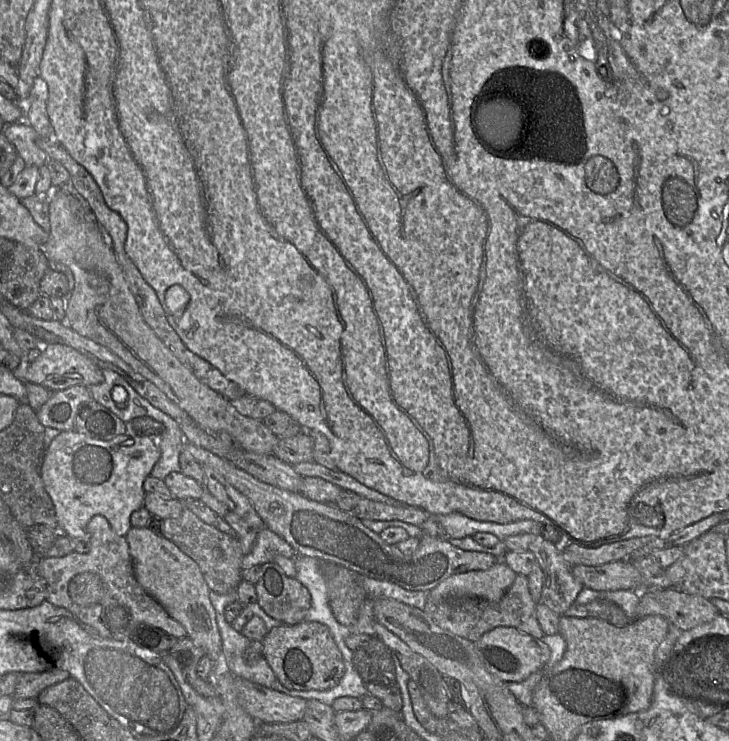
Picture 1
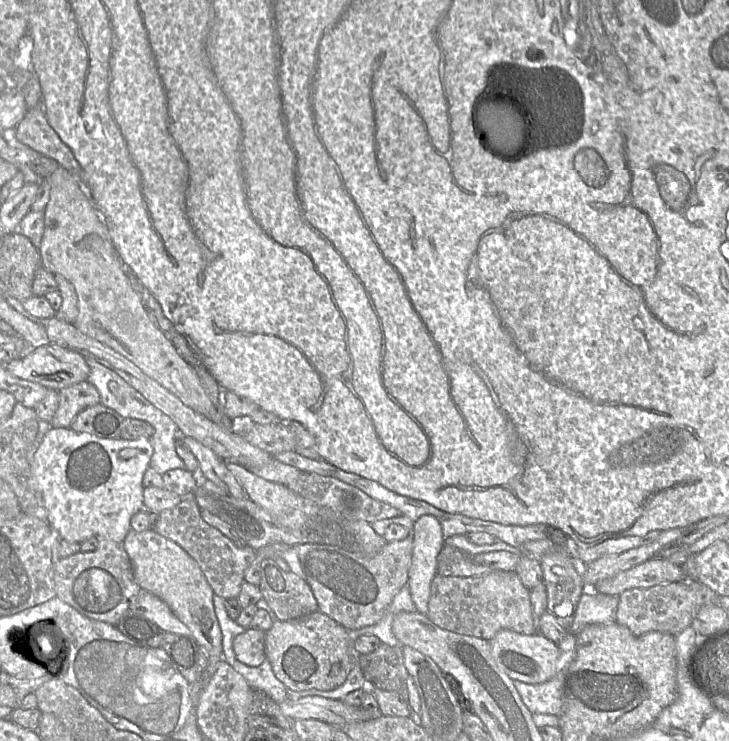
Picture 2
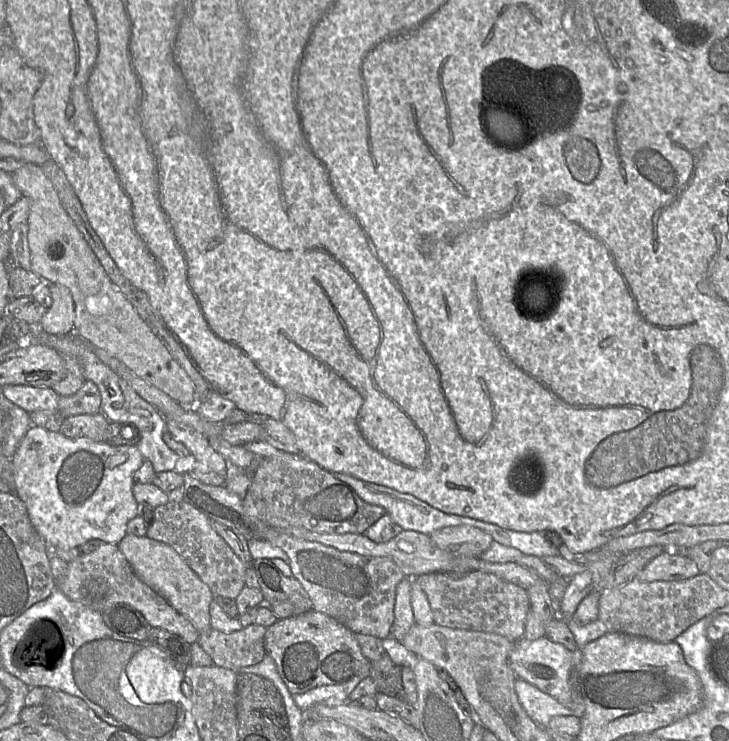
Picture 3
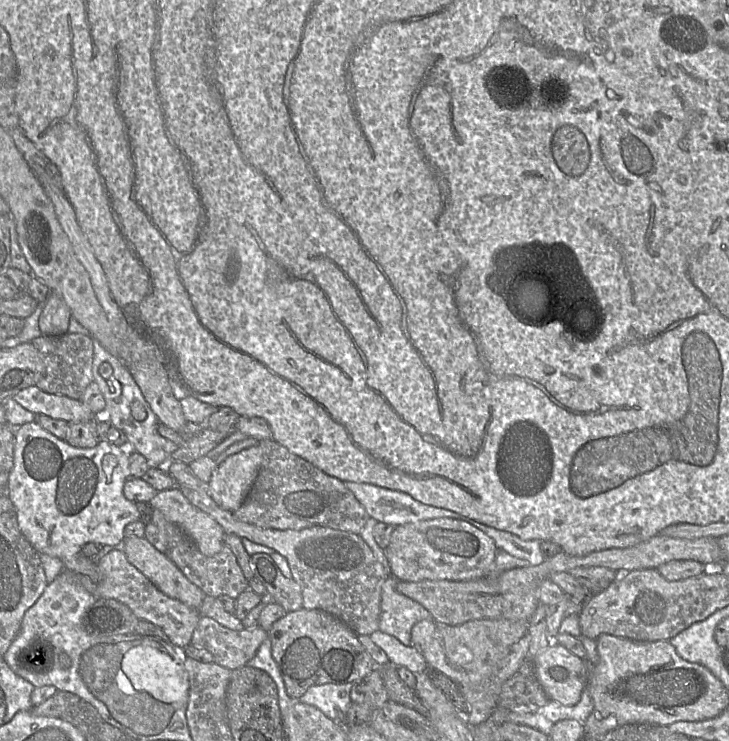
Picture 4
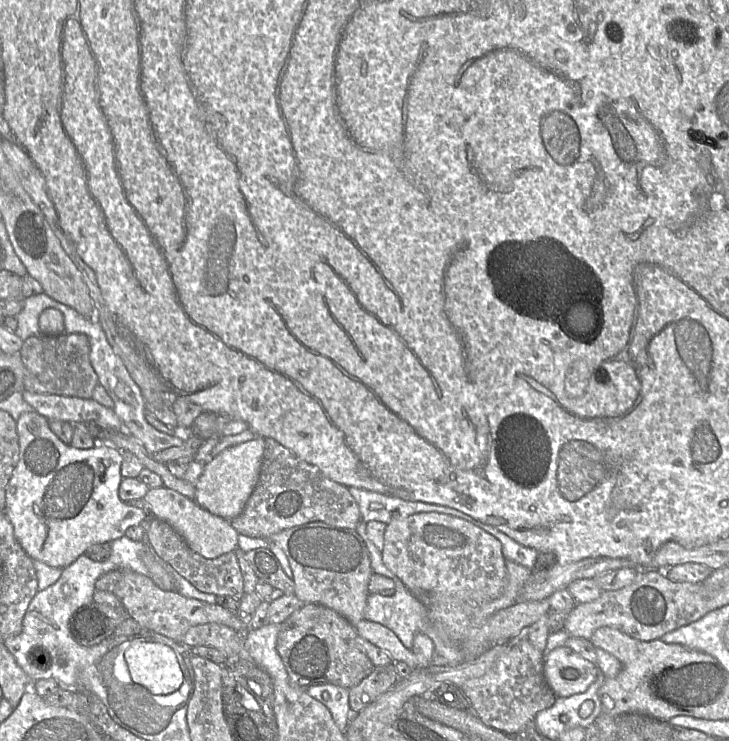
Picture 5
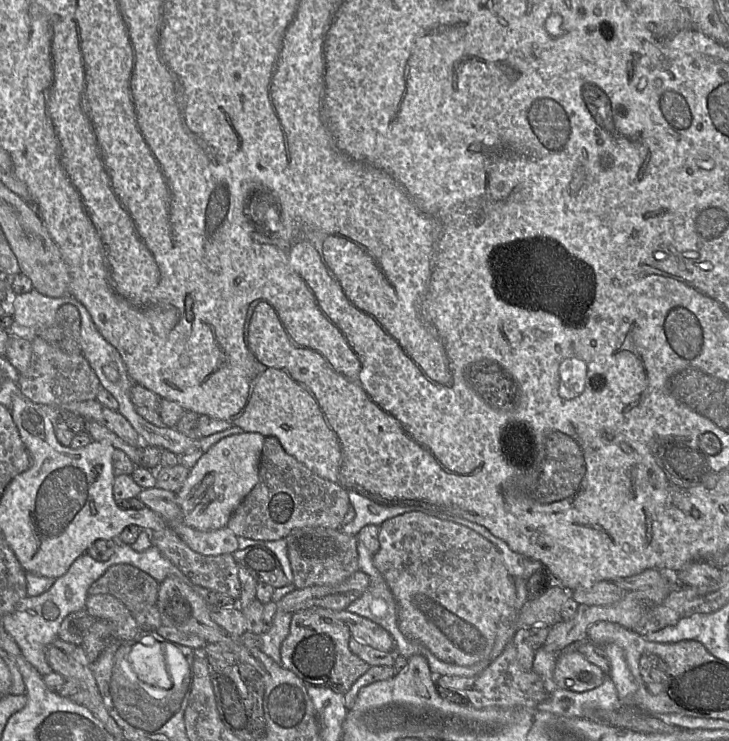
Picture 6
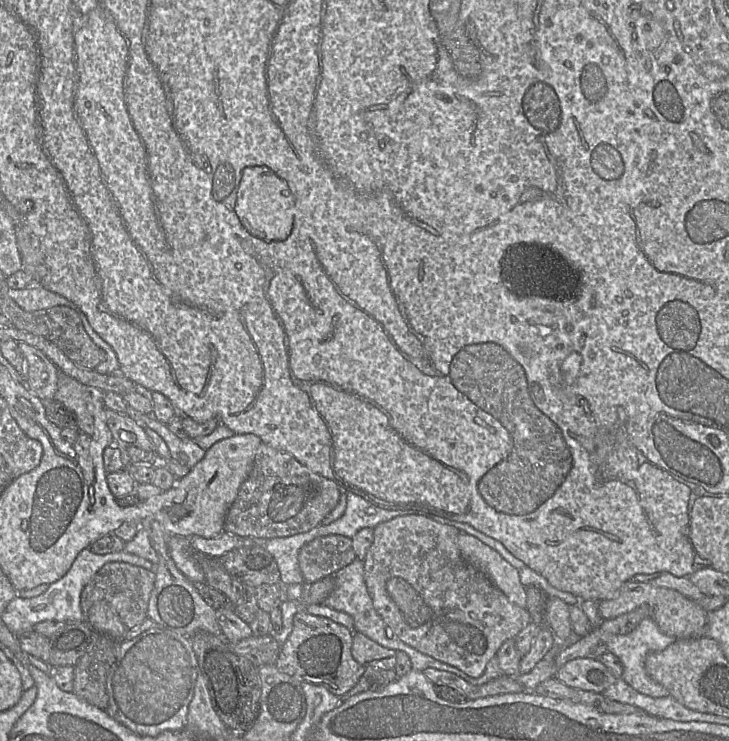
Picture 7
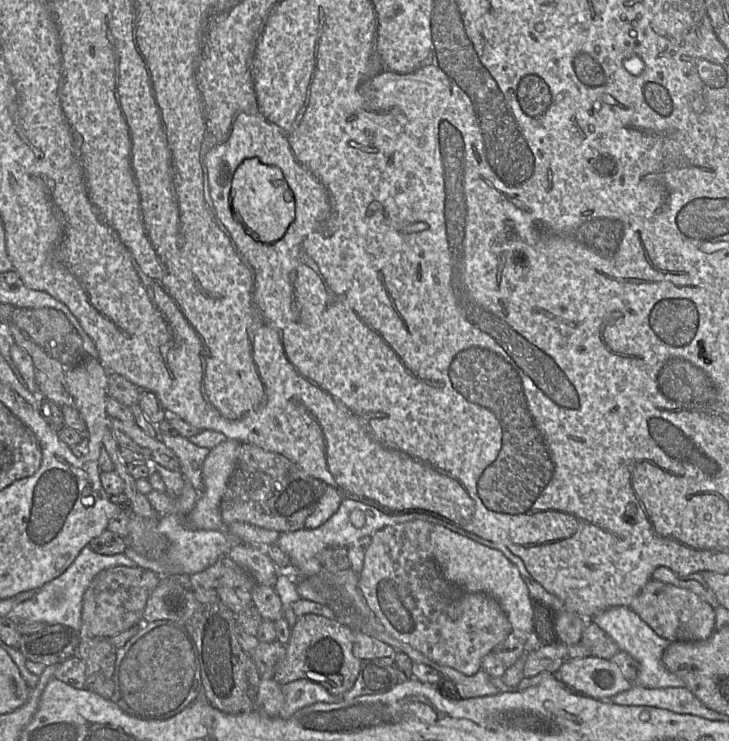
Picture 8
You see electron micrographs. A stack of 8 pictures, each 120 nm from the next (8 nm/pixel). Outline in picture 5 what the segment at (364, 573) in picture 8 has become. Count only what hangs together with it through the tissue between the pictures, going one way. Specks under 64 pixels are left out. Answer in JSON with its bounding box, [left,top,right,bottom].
[381,512,508,642]

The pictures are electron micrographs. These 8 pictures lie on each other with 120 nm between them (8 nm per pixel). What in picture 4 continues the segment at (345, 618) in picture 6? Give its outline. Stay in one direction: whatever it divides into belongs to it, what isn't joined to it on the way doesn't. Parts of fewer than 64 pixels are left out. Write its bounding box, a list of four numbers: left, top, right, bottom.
[370,630,429,675]

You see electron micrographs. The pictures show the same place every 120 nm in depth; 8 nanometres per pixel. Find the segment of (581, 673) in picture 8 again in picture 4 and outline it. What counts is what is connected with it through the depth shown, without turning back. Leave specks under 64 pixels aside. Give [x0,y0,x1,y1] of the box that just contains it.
[534,642,588,706]

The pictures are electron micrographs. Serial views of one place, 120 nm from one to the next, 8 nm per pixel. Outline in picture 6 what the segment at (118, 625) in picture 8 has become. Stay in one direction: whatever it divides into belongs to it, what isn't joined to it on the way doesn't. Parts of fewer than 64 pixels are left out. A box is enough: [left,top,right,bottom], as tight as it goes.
[88,564,159,614]

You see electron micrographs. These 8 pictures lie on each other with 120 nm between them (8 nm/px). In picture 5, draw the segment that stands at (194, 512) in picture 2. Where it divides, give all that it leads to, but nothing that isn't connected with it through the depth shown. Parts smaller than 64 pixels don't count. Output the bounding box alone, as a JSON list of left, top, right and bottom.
[146,518,244,600]

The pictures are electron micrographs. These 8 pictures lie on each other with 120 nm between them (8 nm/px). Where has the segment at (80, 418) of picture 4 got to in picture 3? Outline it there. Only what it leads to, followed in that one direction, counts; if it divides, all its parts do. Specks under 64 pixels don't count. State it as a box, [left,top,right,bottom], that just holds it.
[2,385,60,413]

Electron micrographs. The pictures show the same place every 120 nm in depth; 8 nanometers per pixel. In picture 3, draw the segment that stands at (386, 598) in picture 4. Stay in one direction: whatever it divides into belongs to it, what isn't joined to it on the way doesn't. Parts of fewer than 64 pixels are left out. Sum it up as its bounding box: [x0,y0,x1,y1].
[389,577,415,643]

